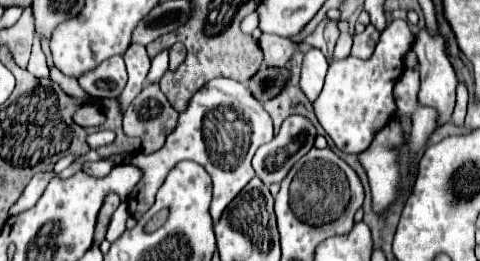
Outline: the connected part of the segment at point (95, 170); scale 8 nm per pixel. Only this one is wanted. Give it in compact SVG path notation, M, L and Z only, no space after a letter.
M104 159L104 161L96 161L96 163L84 163L84 171L88 171L88 175L94 175L94 177L106 177L114 165L116 165L114 161Z

